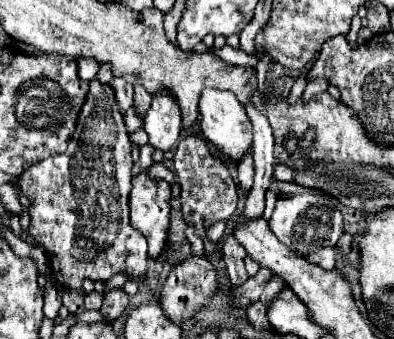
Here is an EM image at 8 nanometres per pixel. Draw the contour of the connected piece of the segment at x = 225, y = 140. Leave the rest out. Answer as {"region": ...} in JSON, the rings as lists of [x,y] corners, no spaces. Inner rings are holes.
{"region":[[[205,89],[203,97],[199,101],[199,115],[201,115],[201,131],[203,135],[219,149],[221,157],[229,157],[233,161],[239,161],[247,149],[251,147],[253,129],[251,121],[245,113],[245,107],[239,105],[239,99],[231,91],[221,89]]]}

